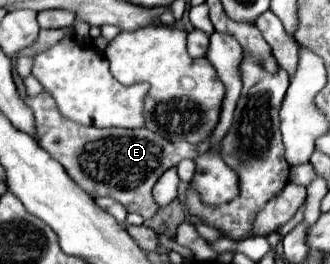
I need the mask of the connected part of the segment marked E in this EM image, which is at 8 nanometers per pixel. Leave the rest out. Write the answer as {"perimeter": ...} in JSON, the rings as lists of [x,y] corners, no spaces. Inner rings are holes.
{"perimeter":[[[42,92],[38,96],[26,96],[26,106],[34,112],[34,122],[36,122],[36,140],[38,144],[54,158],[58,160],[66,174],[84,190],[88,192],[92,198],[102,198],[102,196],[110,196],[114,200],[118,200],[120,204],[124,204],[124,208],[128,212],[136,212],[144,218],[152,218],[154,212],[158,210],[158,204],[152,198],[152,188],[158,182],[158,178],[168,170],[168,168],[176,168],[180,164],[180,160],[184,158],[196,158],[198,154],[198,146],[194,144],[186,144],[186,142],[178,142],[172,144],[168,140],[164,140],[162,136],[150,132],[148,128],[94,128],[94,126],[82,126],[76,124],[72,120],[66,120],[60,116],[56,102],[48,96],[48,92]]]}

